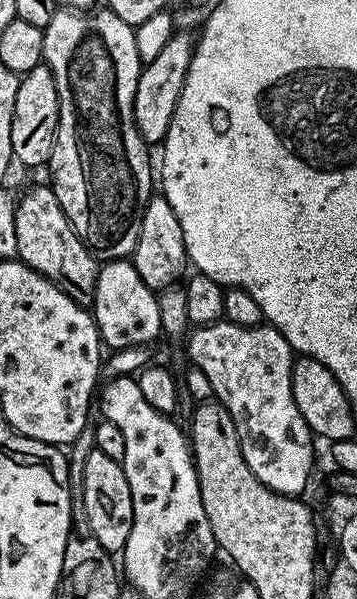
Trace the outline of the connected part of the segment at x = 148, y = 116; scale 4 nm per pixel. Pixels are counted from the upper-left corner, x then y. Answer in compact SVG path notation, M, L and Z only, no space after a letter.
M174 32L167 47L163 47L163 51L159 51L159 56L142 68L141 78L135 91L133 122L141 132L141 138L146 146L160 146L164 142L167 131L171 127L171 119L175 115L175 107L179 103L179 95L183 91L183 83L193 58L194 48L195 37L192 32Z

